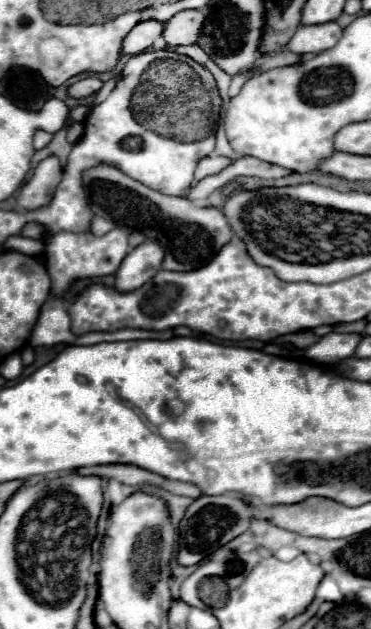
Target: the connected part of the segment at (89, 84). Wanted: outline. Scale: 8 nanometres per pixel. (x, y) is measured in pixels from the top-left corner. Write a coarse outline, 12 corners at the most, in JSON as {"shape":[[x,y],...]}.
{"shape":[[97,78],[69,86],[71,98],[87,98],[95,94],[101,86]]}

